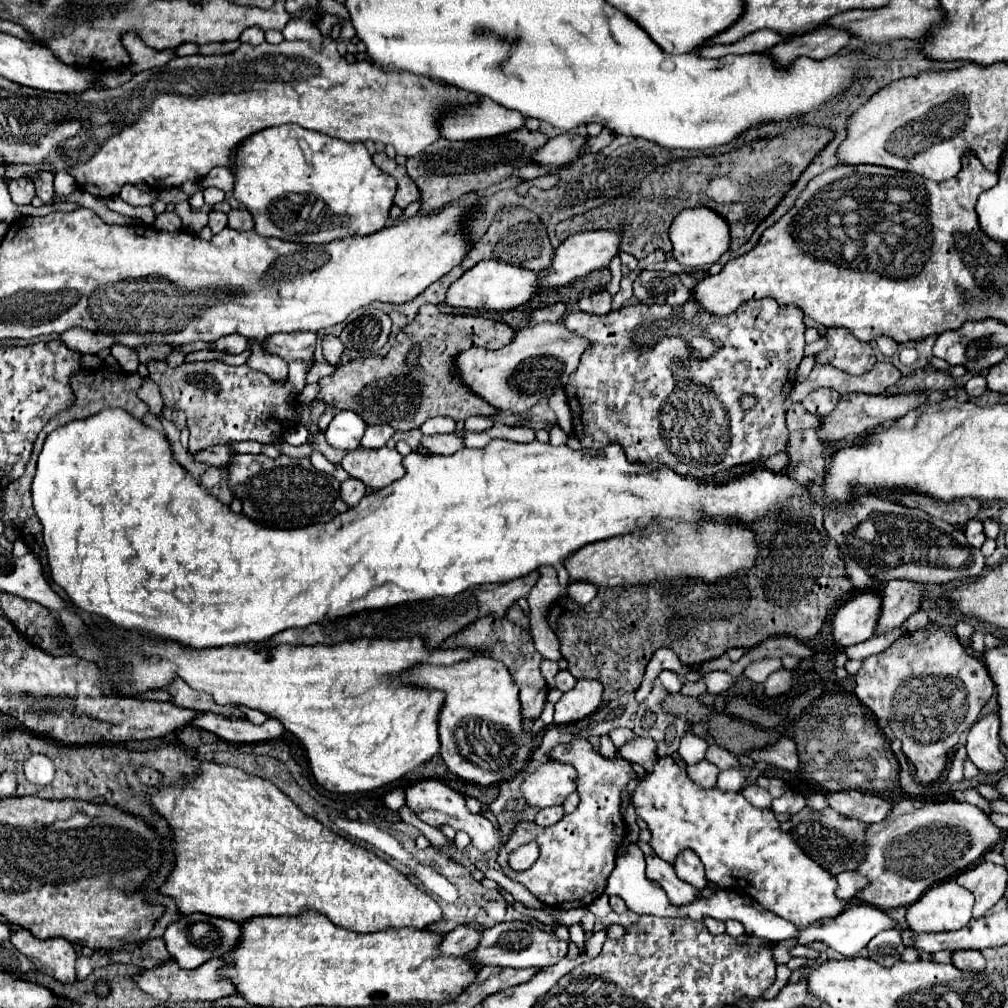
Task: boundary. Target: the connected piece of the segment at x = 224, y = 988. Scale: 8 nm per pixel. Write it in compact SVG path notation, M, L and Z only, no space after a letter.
M213 958L213 960L207 960L205 964L201 964L199 968L185 970L185 968L179 968L179 964L175 964L175 960L171 960L171 962L165 962L163 966L157 966L157 968L151 968L151 970L143 970L141 976L137 976L135 980L137 980L137 984L139 984L139 988L143 992L151 994L161 1004L185 1002L185 1000L209 1000L209 1002L213 1002L213 1000L237 994L235 992L235 984L231 982L231 978L227 978L221 972L223 964L225 964L223 960Z

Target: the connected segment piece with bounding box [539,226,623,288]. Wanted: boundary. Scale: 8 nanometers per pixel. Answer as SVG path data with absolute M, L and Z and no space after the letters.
M615 228L615 230L595 230L595 232L581 232L575 234L571 238L567 238L557 250L555 250L555 264L547 270L547 272L539 272L539 278L543 280L545 288L555 288L555 286L565 286L571 280L579 278L579 276L587 276L593 270L601 270L607 268L611 264L611 260L617 256L619 252L619 244L621 244L621 234L623 228Z

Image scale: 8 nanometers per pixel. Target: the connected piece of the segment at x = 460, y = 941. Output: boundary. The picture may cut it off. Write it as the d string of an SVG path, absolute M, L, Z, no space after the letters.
M457 926L453 932L445 934L441 942L441 952L447 956L465 956L479 946L481 930L473 926Z

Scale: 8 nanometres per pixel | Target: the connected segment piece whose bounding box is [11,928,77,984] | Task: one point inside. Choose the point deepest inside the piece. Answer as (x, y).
(55, 957)

